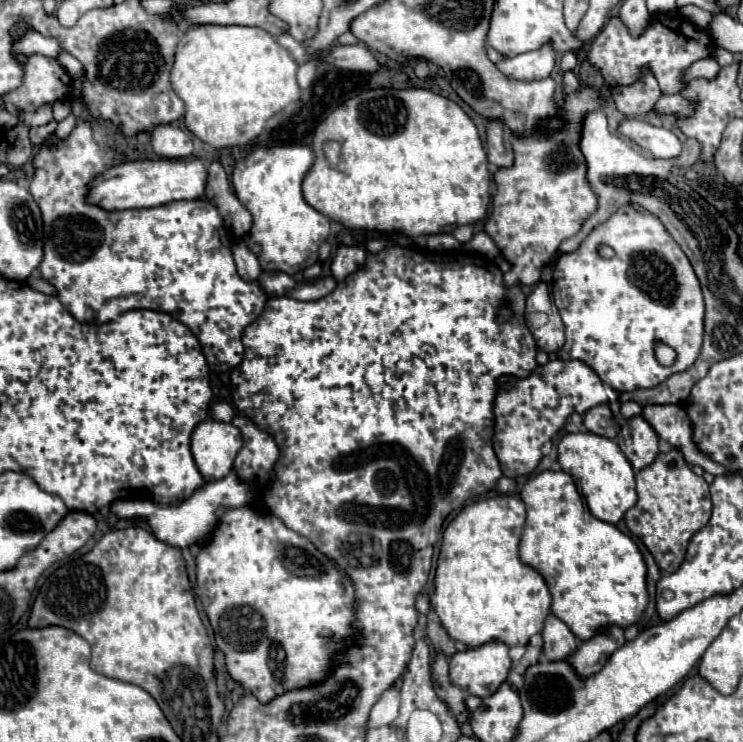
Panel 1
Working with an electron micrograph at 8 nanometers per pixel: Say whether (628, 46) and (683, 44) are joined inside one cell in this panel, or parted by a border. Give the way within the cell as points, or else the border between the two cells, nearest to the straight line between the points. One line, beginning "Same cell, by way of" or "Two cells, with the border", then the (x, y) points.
Same cell, by way of (650, 37), (661, 34)

